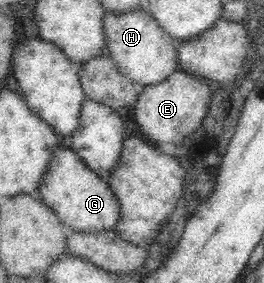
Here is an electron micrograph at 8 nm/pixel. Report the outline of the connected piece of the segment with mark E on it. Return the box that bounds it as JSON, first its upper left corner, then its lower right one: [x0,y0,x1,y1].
[134,70,214,148]

